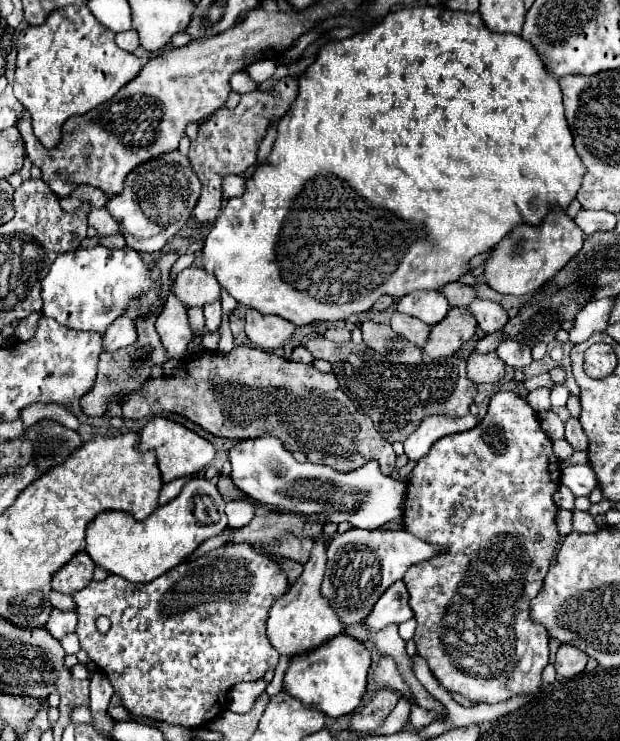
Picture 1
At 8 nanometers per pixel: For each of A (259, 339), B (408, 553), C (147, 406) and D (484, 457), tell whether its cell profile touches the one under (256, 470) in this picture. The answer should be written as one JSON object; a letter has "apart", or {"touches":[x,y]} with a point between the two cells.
{"A":"apart","B":{"touches":[367,529]},"C":{"touches":[351,470]},"D":{"touches":[404,499]}}

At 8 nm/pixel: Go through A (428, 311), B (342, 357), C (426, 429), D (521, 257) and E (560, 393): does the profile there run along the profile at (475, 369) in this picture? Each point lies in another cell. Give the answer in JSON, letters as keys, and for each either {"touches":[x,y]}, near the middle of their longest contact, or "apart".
{"A":"apart","B":{"touches":[467,374]},"C":"apart","D":"apart","E":"apart"}

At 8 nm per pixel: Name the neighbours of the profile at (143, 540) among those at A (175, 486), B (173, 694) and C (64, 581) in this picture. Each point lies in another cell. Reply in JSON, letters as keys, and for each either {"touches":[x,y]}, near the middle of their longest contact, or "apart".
{"A":{"touches":[177,494]},"B":{"touches":[151,580]},"C":{"touches":[90,558]}}

